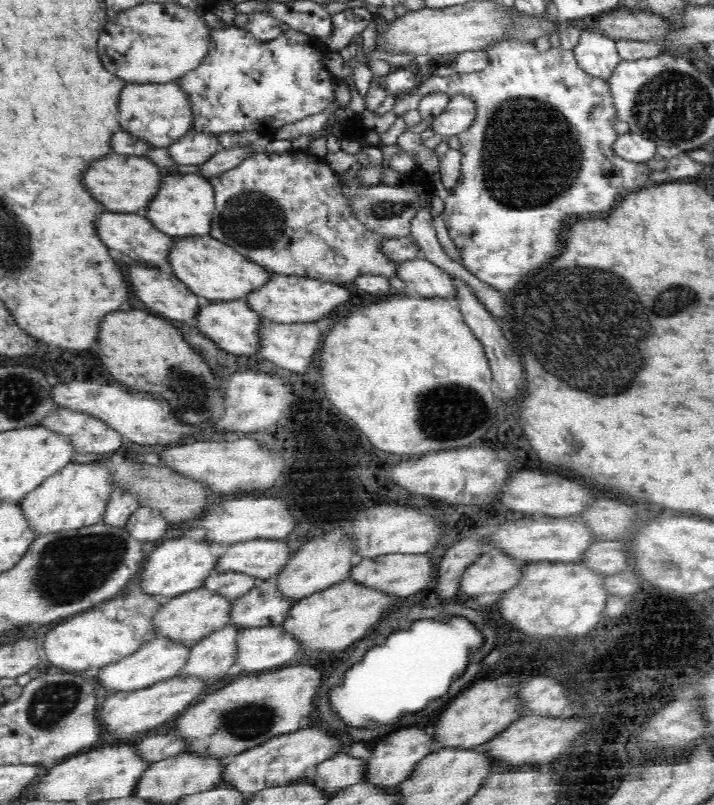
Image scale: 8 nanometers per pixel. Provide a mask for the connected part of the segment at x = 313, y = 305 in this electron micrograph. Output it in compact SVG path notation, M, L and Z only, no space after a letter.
M273 274L269 285L254 291L248 304L264 319L277 324L306 324L328 318L336 308L352 300L352 292L338 284L308 277Z

